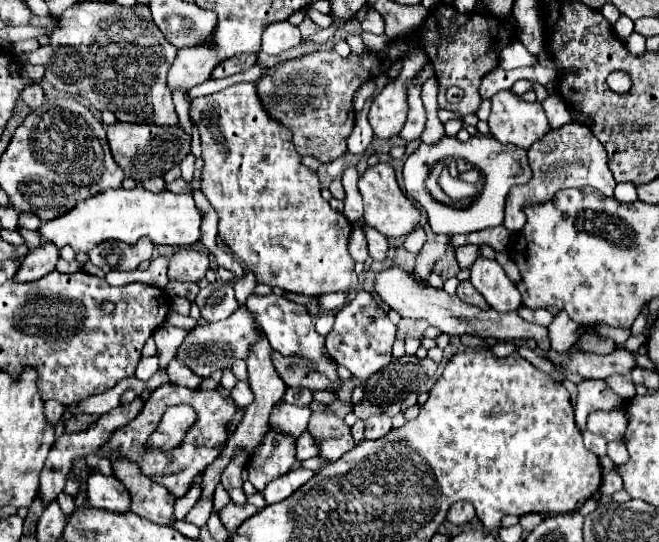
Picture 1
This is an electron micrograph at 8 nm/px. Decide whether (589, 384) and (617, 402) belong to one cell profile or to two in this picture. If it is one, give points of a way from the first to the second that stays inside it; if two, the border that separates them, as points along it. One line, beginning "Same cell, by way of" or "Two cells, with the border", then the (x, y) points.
Same cell, by way of (602, 401)

